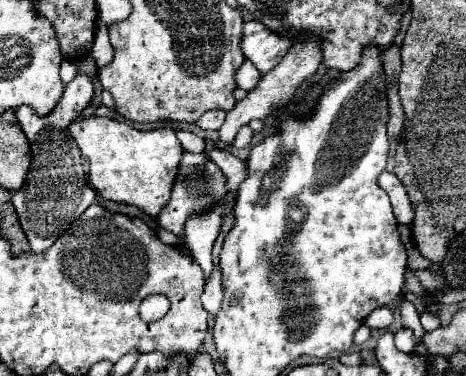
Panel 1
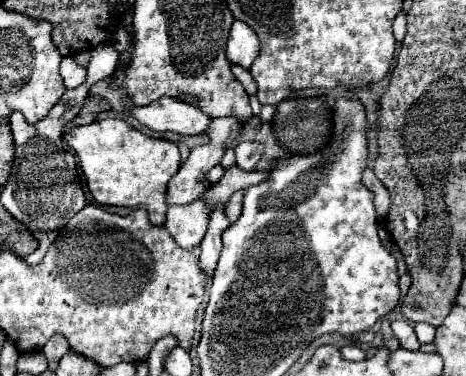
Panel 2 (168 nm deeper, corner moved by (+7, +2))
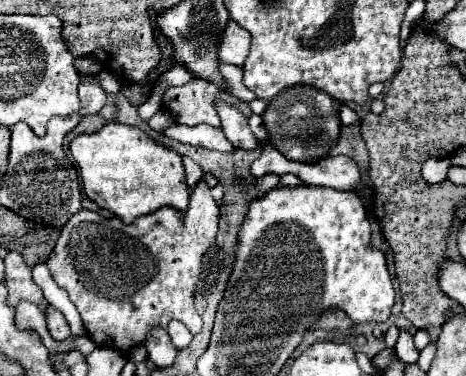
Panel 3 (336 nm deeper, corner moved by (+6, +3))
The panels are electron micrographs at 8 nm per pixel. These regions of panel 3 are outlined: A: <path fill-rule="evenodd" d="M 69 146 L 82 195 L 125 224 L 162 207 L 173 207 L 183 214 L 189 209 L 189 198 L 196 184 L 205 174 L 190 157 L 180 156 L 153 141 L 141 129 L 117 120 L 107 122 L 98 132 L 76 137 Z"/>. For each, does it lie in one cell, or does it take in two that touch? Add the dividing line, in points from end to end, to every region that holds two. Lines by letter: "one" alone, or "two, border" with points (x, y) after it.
A: two, border (183, 156), (182, 163), (185, 183), (191, 193)

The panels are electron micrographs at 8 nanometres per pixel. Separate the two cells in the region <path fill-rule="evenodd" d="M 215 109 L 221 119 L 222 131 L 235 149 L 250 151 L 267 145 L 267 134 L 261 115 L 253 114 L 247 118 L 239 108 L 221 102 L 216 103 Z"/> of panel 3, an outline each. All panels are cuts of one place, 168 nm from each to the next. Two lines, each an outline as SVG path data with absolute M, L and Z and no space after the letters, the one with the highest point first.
M217 102L215 109L221 119L222 131L235 149L250 151L267 145L267 140L260 141L254 136L248 123L249 118L244 117L239 108Z
M253 114L248 120L250 129L254 136L256 136L260 141L267 140L267 134L263 125L263 117L261 115Z

